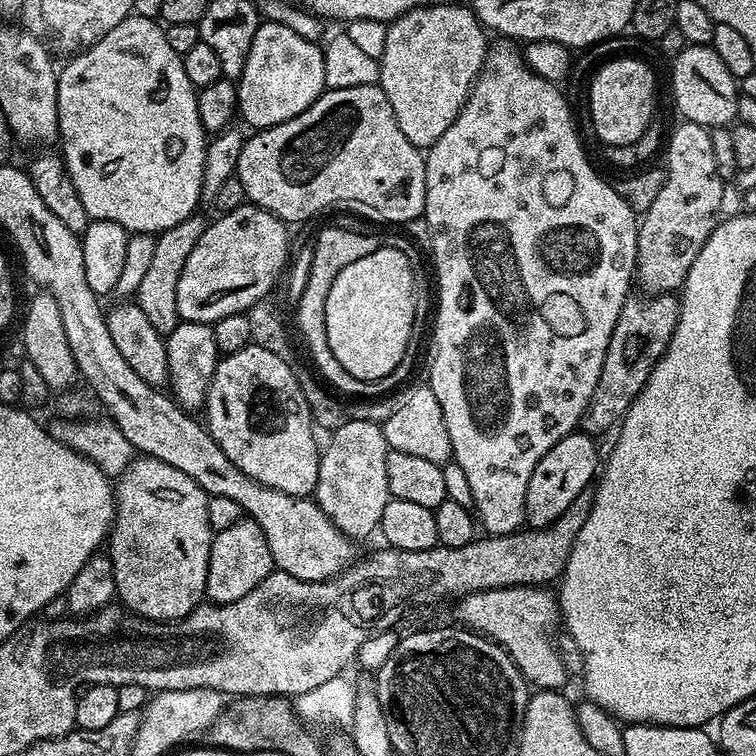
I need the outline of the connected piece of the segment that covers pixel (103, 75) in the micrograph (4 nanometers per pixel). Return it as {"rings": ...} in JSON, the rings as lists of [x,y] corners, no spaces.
{"rings":[[[135,14],[126,17],[110,34],[106,34],[97,42],[85,48],[83,52],[73,55],[72,60],[65,68],[61,67],[56,81],[56,93],[58,94],[58,137],[59,151],[62,153],[64,164],[68,168],[68,174],[74,182],[74,190],[78,190],[78,198],[82,198],[82,206],[86,206],[86,214],[92,220],[105,220],[106,222],[118,222],[130,234],[146,232],[159,234],[170,230],[170,226],[178,226],[186,217],[193,215],[200,204],[202,195],[203,168],[206,166],[206,154],[210,141],[209,133],[205,132],[202,118],[198,112],[196,101],[198,90],[186,78],[186,66],[184,57],[170,47],[166,42],[164,28],[156,20]]]}

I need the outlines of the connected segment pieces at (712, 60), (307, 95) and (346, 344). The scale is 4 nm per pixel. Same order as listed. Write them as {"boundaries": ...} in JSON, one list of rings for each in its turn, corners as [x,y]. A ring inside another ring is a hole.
{"boundaries":[[[[689,44],[677,56],[671,57],[672,64],[672,100],[689,124],[700,124],[706,129],[723,128],[736,120],[736,102],[738,99],[738,81],[726,70],[722,58],[707,44]]],[[[265,19],[254,34],[254,42],[250,42],[250,54],[246,54],[246,66],[242,66],[242,74],[236,84],[239,119],[244,119],[249,124],[249,129],[259,130],[284,124],[290,118],[302,114],[302,110],[310,107],[326,90],[323,58],[324,54],[319,43],[307,41],[289,26]]],[[[378,246],[373,252],[366,254],[366,258],[358,258],[358,262],[350,262],[350,266],[346,266],[346,270],[342,270],[342,274],[338,274],[338,278],[334,278],[334,286],[330,286],[330,294],[326,294],[326,338],[328,339],[328,345],[330,350],[334,350],[334,358],[338,358],[338,362],[342,362],[342,370],[354,374],[354,378],[373,380],[390,374],[390,370],[394,370],[394,366],[398,366],[398,362],[402,362],[402,358],[409,355],[408,343],[412,340],[412,327],[415,324],[416,280],[412,277],[412,264],[408,261],[407,254],[400,248]]]]}

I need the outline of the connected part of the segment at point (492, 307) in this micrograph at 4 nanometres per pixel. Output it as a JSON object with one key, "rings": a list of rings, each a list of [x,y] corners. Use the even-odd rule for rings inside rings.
{"rings":[[[496,43],[491,45],[480,77],[458,118],[450,130],[446,130],[446,134],[442,134],[442,138],[438,138],[438,142],[427,149],[424,161],[426,206],[422,218],[428,224],[432,260],[436,263],[436,284],[440,287],[436,329],[432,332],[432,365],[428,368],[426,383],[434,390],[438,406],[442,406],[442,418],[450,434],[452,460],[462,466],[466,482],[470,482],[472,508],[479,527],[490,536],[509,536],[512,532],[521,531],[525,523],[526,486],[530,486],[530,474],[534,474],[534,466],[542,462],[542,458],[558,441],[577,431],[588,409],[590,394],[594,394],[594,386],[598,386],[598,374],[602,374],[602,362],[606,358],[614,326],[622,306],[629,298],[628,286],[634,282],[638,216],[615,192],[613,185],[604,181],[584,157],[584,148],[580,145],[580,136],[572,121],[572,108],[567,98],[556,89],[559,87],[528,68],[515,43]]]}

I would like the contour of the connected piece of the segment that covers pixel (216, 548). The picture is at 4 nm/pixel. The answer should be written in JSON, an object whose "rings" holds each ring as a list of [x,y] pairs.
{"rings":[[[241,518],[229,530],[213,535],[210,562],[207,566],[207,590],[205,595],[211,603],[229,604],[248,594],[250,590],[274,570],[273,556],[265,535],[251,518]]]}

